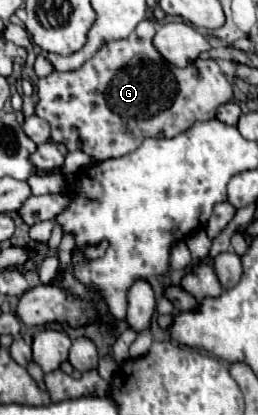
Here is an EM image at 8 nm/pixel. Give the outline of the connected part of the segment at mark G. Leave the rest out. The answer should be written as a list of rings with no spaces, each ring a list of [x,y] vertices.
[[[143,20],[125,40],[103,44],[99,52],[81,68],[71,72],[51,72],[37,82],[39,102],[35,114],[51,124],[51,140],[65,144],[69,152],[81,150],[93,160],[123,156],[139,148],[145,138],[173,138],[197,120],[211,120],[221,104],[233,100],[233,88],[215,60],[197,58],[187,68],[169,66],[153,46],[155,24]]]

